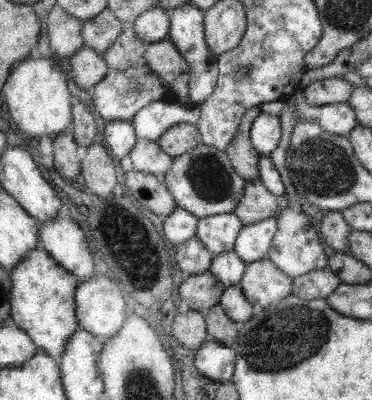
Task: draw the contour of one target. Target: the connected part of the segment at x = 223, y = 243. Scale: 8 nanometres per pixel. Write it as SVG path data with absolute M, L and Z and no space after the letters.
M234 213L214 214L197 219L195 237L205 243L210 254L232 251L243 223Z

